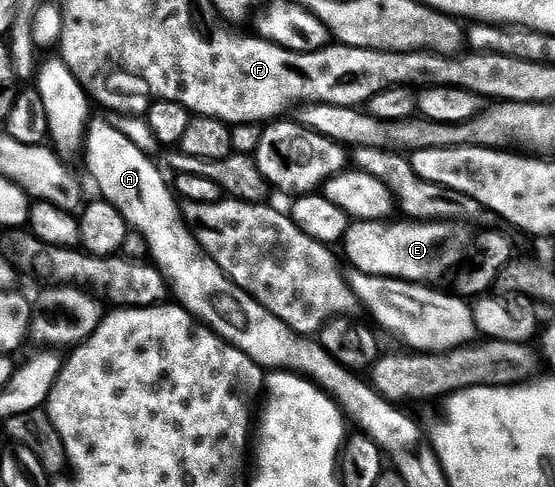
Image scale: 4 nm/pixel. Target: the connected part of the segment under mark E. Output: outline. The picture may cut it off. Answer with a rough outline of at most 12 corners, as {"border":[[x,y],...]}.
{"border":[[459,218],[361,220],[356,273],[434,285],[473,244]]}

